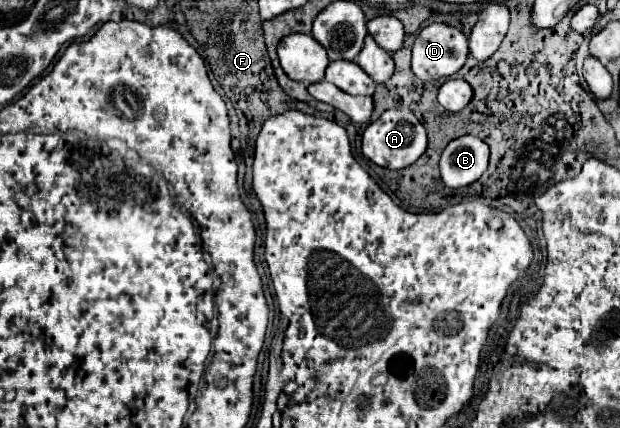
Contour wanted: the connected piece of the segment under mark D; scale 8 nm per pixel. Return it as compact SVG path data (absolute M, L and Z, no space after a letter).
M428 24L420 30L412 46L412 72L432 82L456 74L468 56L466 36L446 24Z

